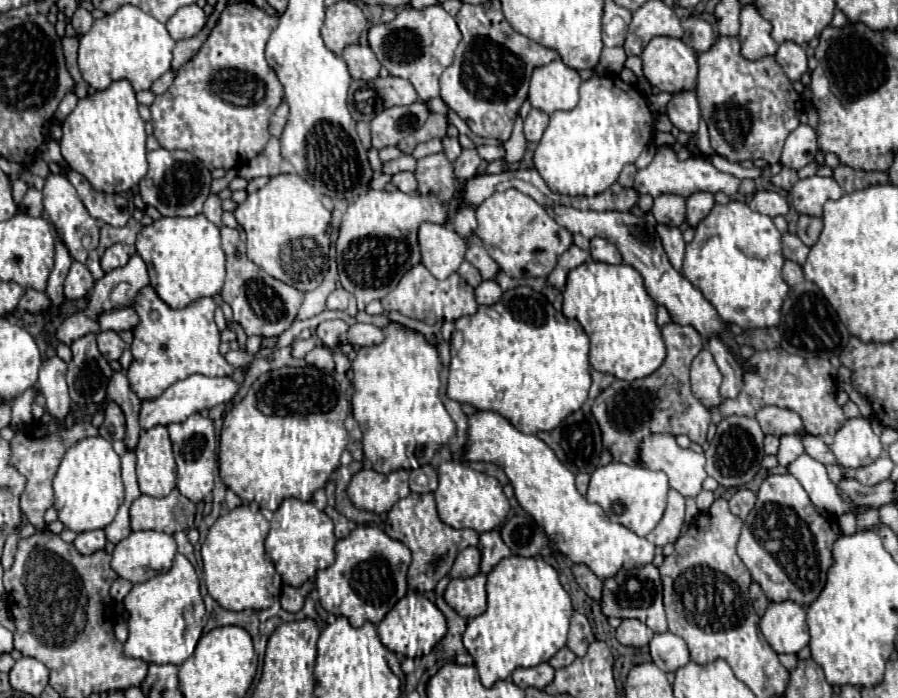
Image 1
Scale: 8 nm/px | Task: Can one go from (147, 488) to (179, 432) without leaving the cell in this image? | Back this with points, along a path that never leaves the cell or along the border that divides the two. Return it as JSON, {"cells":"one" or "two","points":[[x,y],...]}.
{"cells":"two","points":[[166,426],[169,432],[169,437],[172,443],[173,455],[176,461],[176,488]]}

